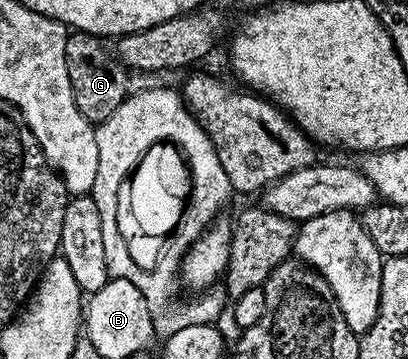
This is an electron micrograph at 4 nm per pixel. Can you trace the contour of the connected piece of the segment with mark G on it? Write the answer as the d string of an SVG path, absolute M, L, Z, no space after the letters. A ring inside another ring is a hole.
M69 33L66 40L66 72L70 72L70 88L74 92L74 104L86 120L99 124L110 120L118 112L118 104L128 99L129 71L121 64L111 49L103 46L101 39L94 34Z

